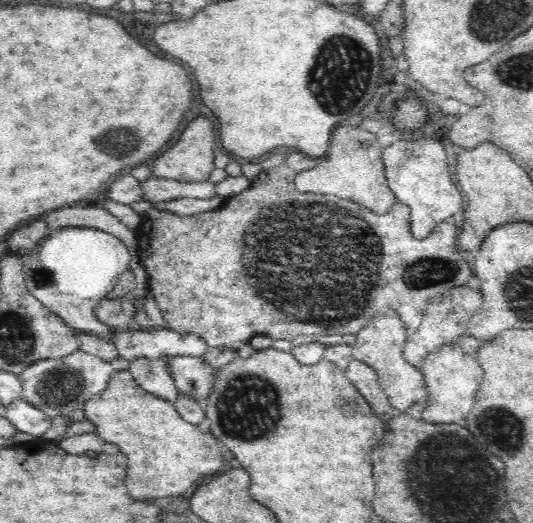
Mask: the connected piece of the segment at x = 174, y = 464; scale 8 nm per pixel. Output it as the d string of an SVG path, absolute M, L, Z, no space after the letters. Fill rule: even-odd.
M115 370L103 393L91 396L84 405L85 419L96 427L96 432L103 441L115 443L127 457L127 489L131 497L169 497L185 493L193 483L207 475L215 475L223 467L223 455L219 442L211 433L201 431L197 425L184 420L177 411L176 405L145 391L132 376L129 370Z

